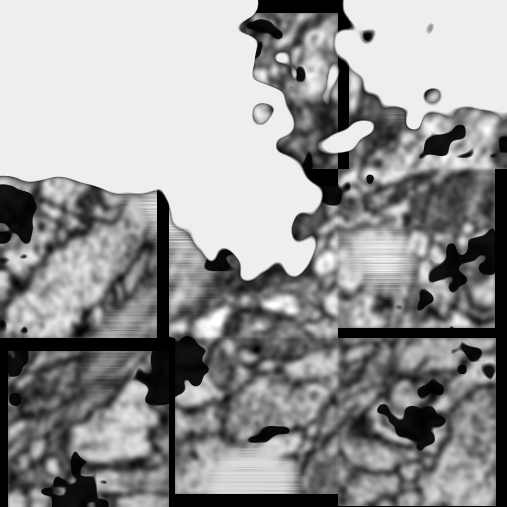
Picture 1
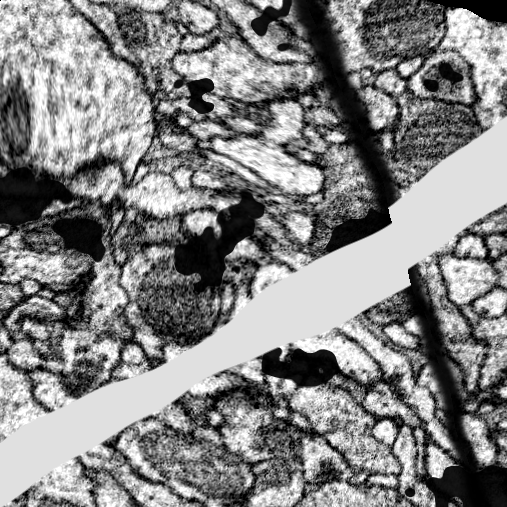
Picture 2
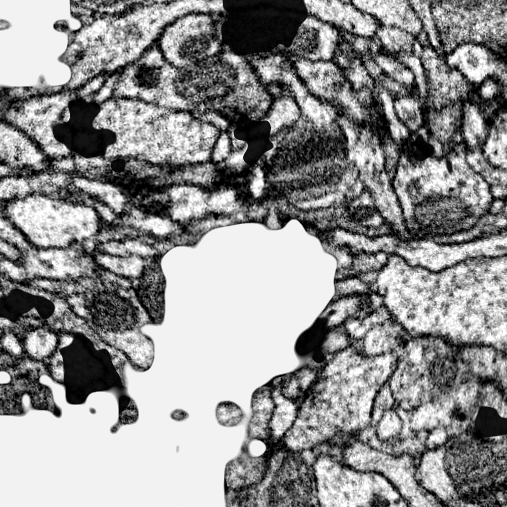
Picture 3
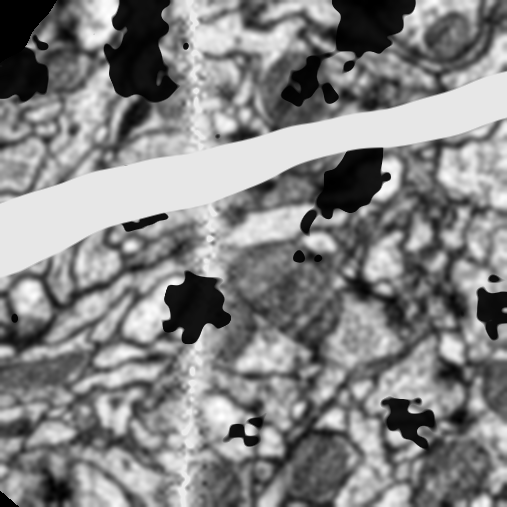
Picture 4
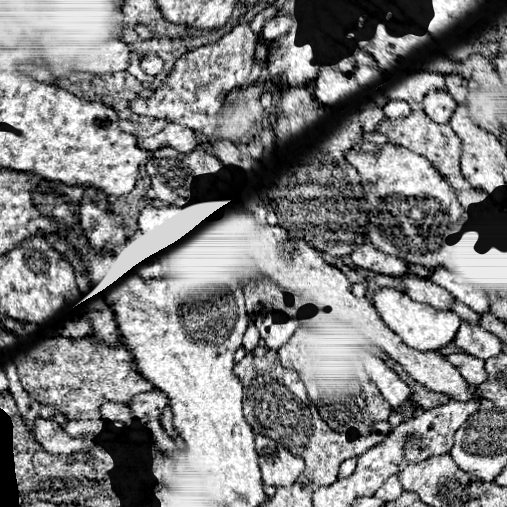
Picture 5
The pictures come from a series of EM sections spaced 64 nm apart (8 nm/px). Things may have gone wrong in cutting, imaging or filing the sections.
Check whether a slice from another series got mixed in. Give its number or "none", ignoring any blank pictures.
none

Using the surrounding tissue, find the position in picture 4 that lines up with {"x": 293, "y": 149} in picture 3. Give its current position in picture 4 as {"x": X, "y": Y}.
{"x": 276, "y": 88}

